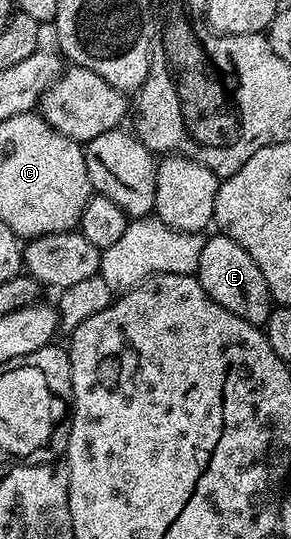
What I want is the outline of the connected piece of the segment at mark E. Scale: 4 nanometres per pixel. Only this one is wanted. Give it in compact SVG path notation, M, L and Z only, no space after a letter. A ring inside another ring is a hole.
M220 232L214 235L214 238L209 236L205 239L195 277L200 280L207 296L215 300L215 304L227 308L227 312L239 316L239 320L247 320L247 324L264 327L275 308L275 303L267 288L267 280L263 280L263 272L259 272L255 260L251 260L251 255L244 248L239 248L235 240Z

